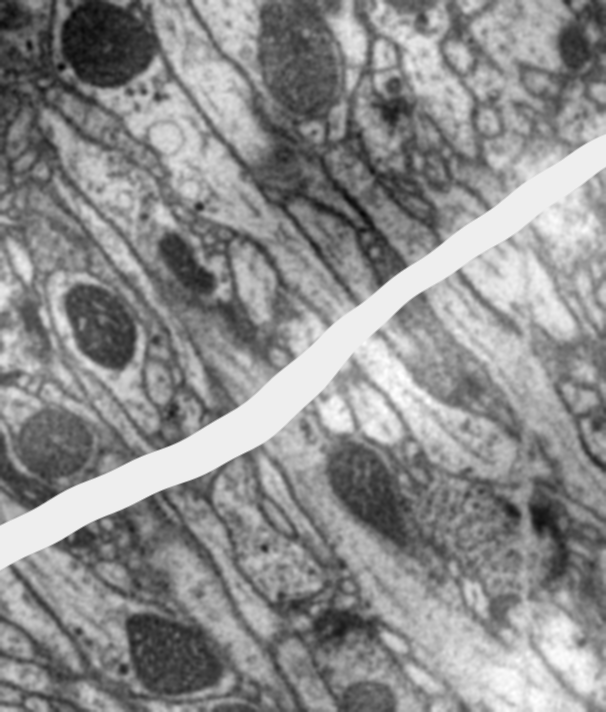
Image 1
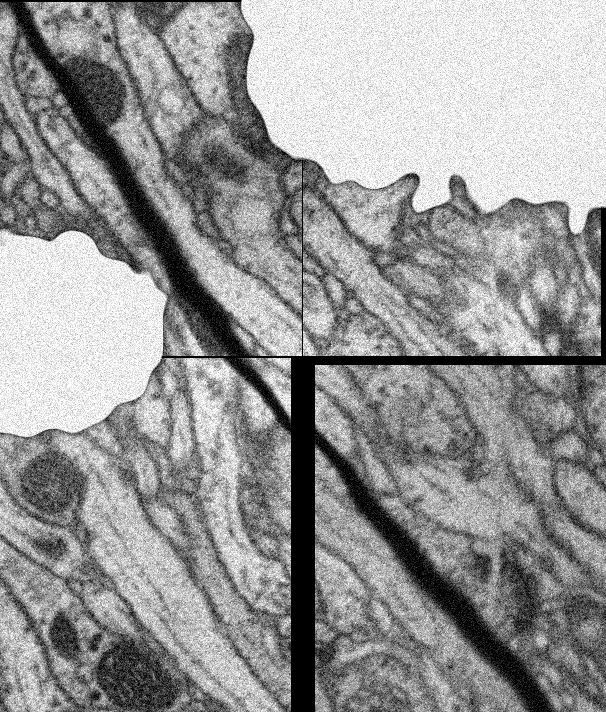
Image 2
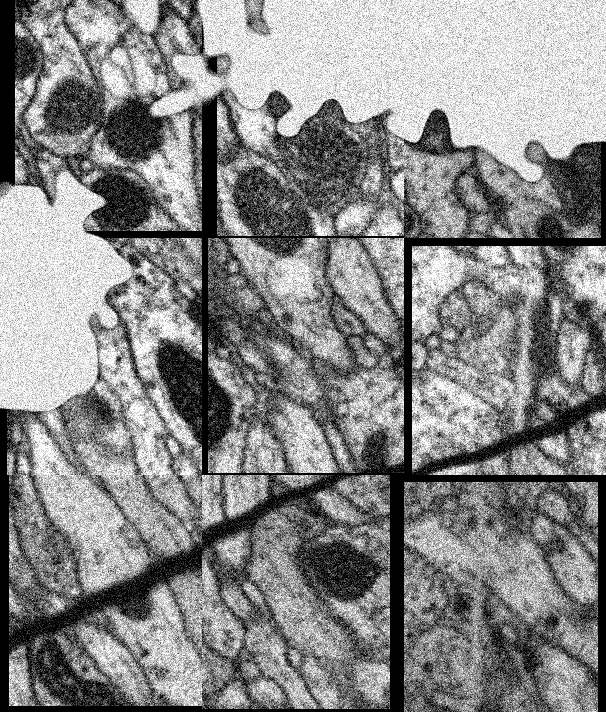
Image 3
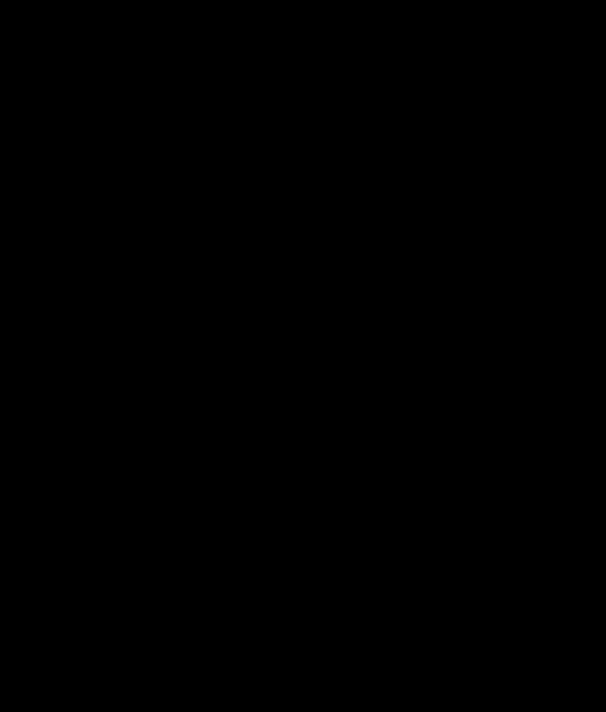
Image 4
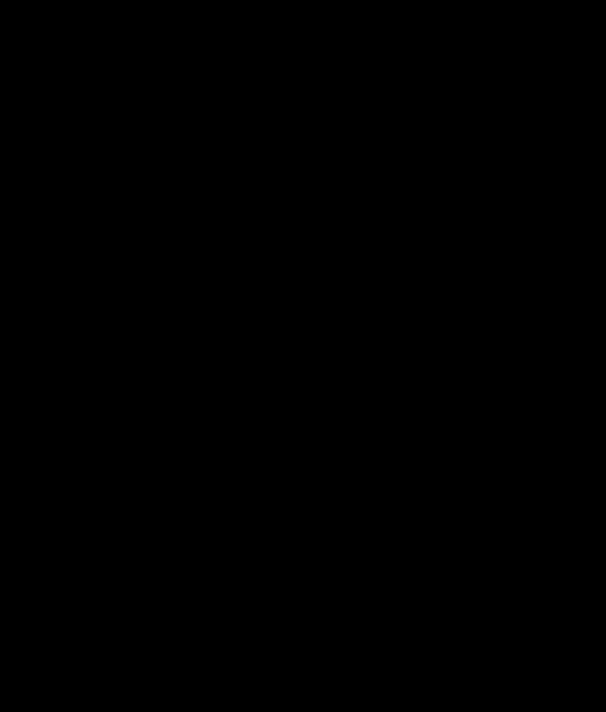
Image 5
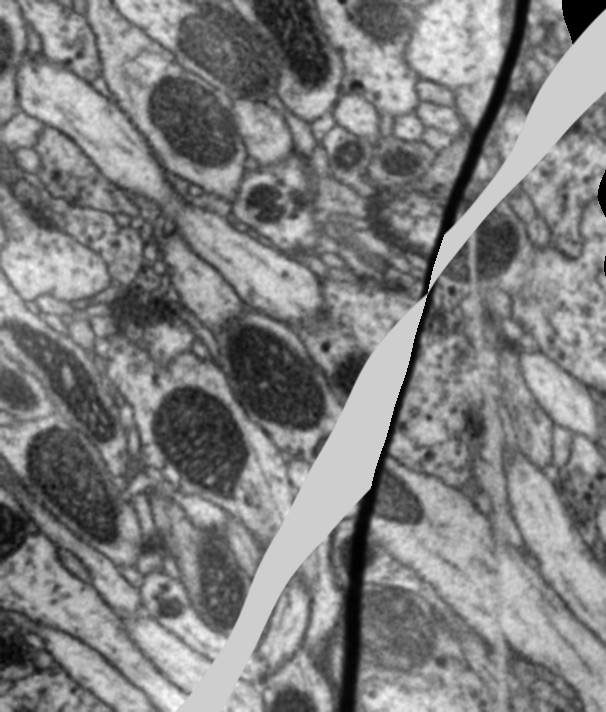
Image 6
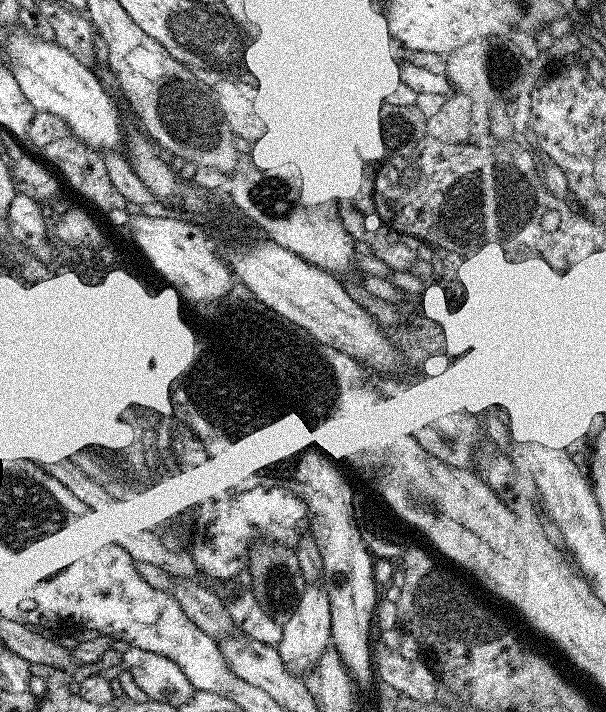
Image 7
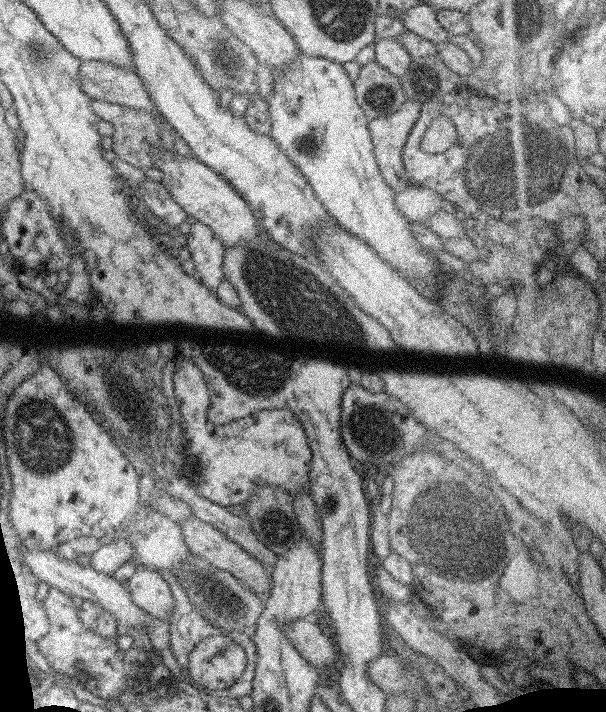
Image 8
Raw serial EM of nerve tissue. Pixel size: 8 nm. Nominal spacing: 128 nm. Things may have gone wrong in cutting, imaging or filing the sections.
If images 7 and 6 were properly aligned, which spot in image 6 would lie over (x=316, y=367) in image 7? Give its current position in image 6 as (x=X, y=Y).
(x=300, y=365)

